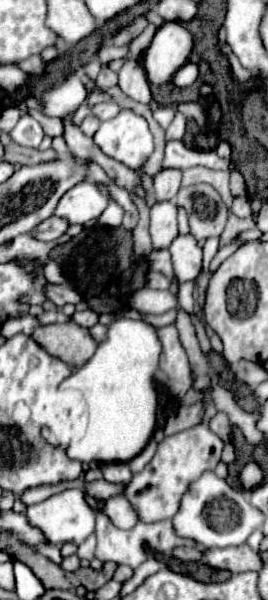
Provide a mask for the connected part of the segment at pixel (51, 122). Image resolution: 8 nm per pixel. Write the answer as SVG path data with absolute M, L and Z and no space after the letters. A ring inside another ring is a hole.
M30 109L30 115L40 121L42 129L44 129L44 133L46 133L48 137L54 139L54 137L64 135L64 123L62 123L60 119L46 119L44 115L38 115L38 111L34 111L34 109Z

